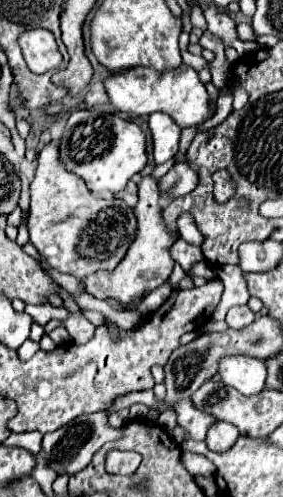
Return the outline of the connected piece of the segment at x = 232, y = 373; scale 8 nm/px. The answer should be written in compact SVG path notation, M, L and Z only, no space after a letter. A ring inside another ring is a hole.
M223 356L219 360L217 374L221 376L221 382L227 386L237 388L239 392L251 396L265 388L265 364L259 358L251 356Z

